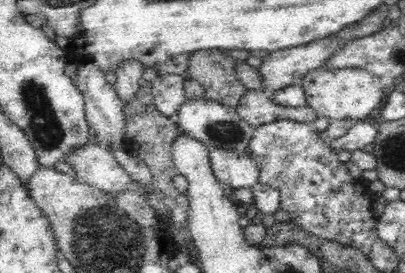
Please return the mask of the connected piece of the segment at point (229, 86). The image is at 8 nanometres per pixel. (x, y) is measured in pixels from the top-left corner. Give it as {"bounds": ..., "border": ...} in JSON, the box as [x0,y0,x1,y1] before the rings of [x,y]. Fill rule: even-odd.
{"bounds":[186,50,245,107],"border":[[[197,50],[190,57],[190,64],[186,74],[192,80],[197,80],[204,89],[204,97],[208,100],[216,101],[227,107],[236,107],[238,100],[244,94],[245,86],[240,83],[238,77],[234,75],[234,64],[237,59],[228,54],[230,50]]]}

